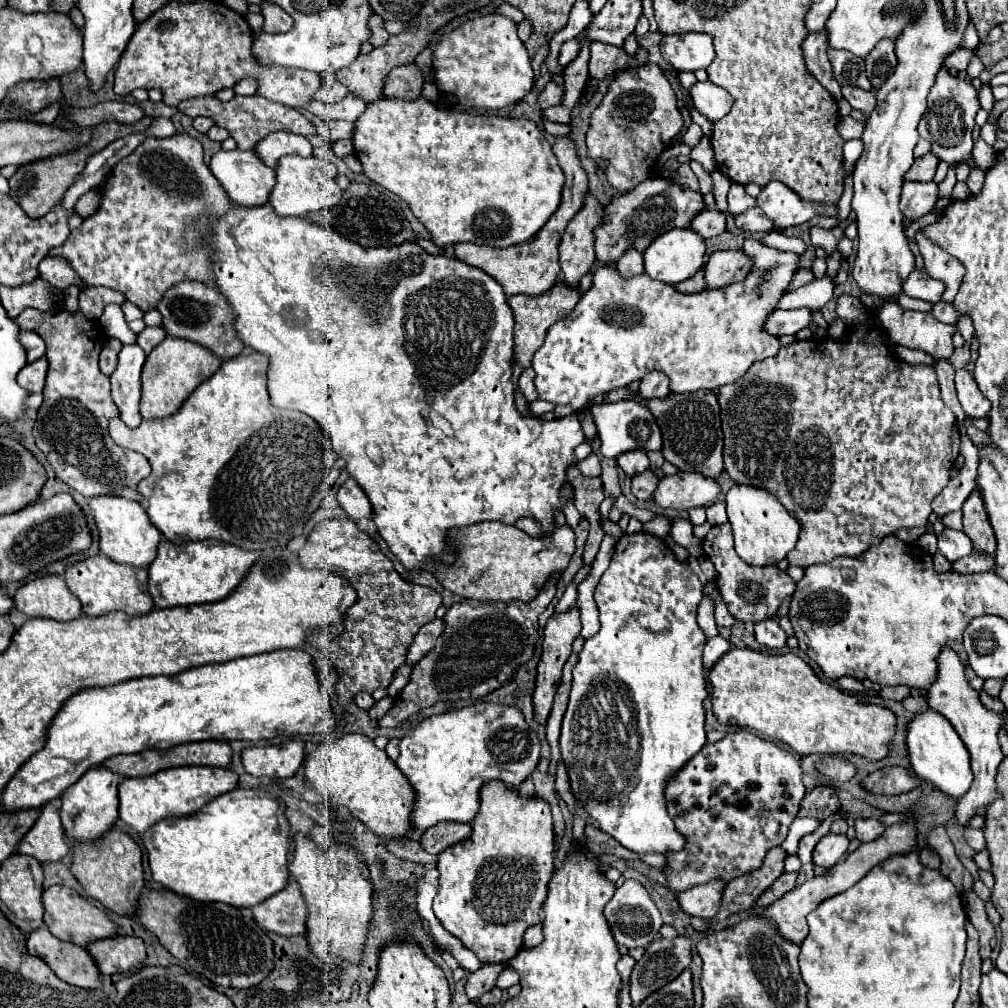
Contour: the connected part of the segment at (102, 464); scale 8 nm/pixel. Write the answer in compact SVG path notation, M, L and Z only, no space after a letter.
M28 308L14 322L20 330L36 332L46 342L50 370L44 386L44 402L34 424L34 440L56 476L86 498L110 494L140 502L142 496L136 492L136 486L150 474L150 464L142 454L116 446L108 436L108 420L120 412L110 398L110 378L98 370L98 354L104 342L100 336L102 328L80 310L40 312Z

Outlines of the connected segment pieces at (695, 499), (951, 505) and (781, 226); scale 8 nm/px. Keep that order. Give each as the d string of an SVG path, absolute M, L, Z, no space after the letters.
M678 472L674 476L664 476L654 492L654 502L672 510L692 510L708 508L718 502L720 484L712 478L704 478L696 472Z
M962 436L960 454L964 456L964 466L960 472L948 482L948 486L934 498L932 510L940 518L948 512L956 512L962 508L964 500L976 488L976 474L978 474L978 448L972 444L968 436Z
M768 182L760 190L756 204L774 222L774 230L786 230L786 228L804 224L812 216L816 216L824 210L828 212L828 216L838 214L836 206L824 208L824 206L816 206L816 204L808 204L808 202L800 200L788 186L780 184L780 182Z

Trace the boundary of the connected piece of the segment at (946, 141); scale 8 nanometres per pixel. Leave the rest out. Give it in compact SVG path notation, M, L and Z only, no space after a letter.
M942 68L938 70L936 84L928 94L928 108L918 126L920 138L928 140L932 144L930 152L948 164L954 164L954 162L974 164L972 162L972 146L974 146L972 130L974 130L974 116L978 110L980 110L980 102L978 102L976 88L964 78L952 76L946 68Z

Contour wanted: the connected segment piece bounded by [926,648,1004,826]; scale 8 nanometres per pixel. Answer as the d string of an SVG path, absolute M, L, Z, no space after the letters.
M942 648L940 654L938 654L936 664L938 664L936 680L926 690L928 706L932 710L936 710L938 714L942 714L944 718L948 718L952 728L958 732L960 740L966 744L966 748L970 752L970 762L972 762L972 772L974 772L972 788L956 804L958 824L964 826L976 814L976 808L988 806L996 798L996 782L994 780L996 780L996 774L998 774L998 766L1004 758L1004 754L1000 750L1000 744L998 744L998 738L996 738L996 734L1002 726L1002 720L998 718L996 712L982 706L982 702L978 698L978 692L970 686L970 682L966 678L966 668L964 668L960 656L952 648Z

